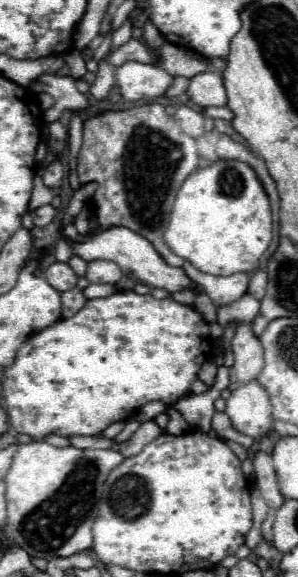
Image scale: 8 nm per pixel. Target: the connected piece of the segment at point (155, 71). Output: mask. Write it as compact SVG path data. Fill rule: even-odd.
M126 62L120 68L116 68L116 82L120 94L130 102L154 100L162 96L172 84L172 80L174 76L170 76L156 64Z

